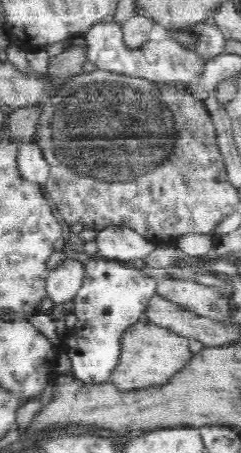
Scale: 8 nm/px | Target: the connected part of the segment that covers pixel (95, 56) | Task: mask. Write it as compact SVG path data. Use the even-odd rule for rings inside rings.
M101 21L92 26L84 38L86 42L84 57L95 68L147 80L155 87L190 86L193 80L203 76L205 66L211 59L197 49L185 47L181 41L167 36L155 26L152 28L149 40L139 50L133 50L133 52L125 48L119 24Z

